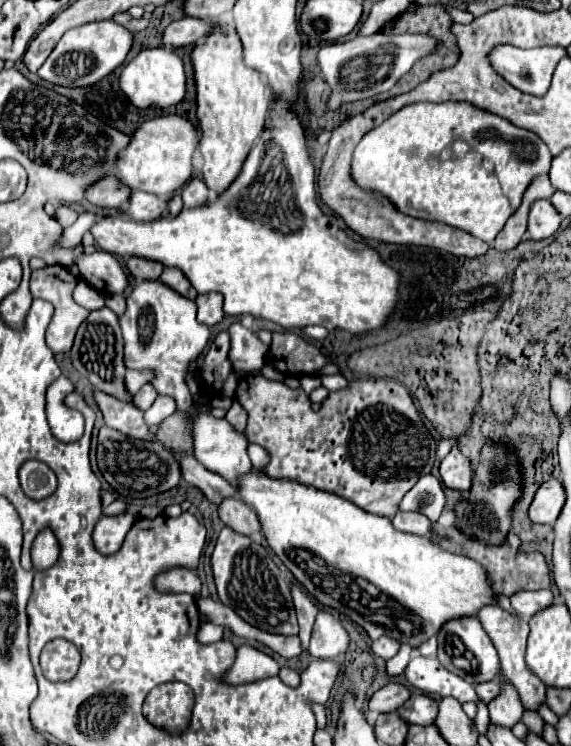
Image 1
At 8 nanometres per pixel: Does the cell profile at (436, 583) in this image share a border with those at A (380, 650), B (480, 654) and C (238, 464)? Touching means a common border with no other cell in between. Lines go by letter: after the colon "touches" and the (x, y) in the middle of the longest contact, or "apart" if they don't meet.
A: touches (390, 636)
B: touches (453, 618)
C: touches (241, 474)

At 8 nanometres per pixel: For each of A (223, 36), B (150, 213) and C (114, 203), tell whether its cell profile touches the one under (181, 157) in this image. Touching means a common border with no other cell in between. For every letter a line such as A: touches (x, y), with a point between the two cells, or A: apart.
A: touches (199, 138)
B: touches (146, 191)
C: touches (123, 182)

